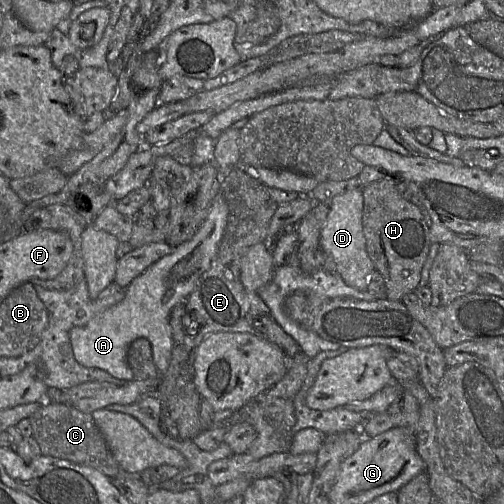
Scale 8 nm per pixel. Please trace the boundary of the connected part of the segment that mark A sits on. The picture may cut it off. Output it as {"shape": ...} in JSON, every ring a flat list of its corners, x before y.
{"shape":[[221,191,216,195,211,211,202,223,193,238,174,251,162,257,148,267,141,275,136,277,126,287,124,298,117,304,110,306,92,318,85,326,73,327,70,330,70,341,75,359,87,368,101,369,115,378,127,381,134,380,133,372,129,367,126,356,130,344,138,338,146,338,152,347,153,362,159,374,167,371,173,348,172,328,170,325,170,312,174,306,186,300,193,292,198,280,204,272,210,269,212,261,218,258,219,245,223,239,228,219,228,206]]}

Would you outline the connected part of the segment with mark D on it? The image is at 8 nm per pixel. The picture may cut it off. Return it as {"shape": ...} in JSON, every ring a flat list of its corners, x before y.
{"shape":[[360,187,335,196,329,204,329,212,319,239,319,247,335,263,336,274,358,290,367,290,369,278,375,271,366,250,362,224,363,202,363,190]]}

